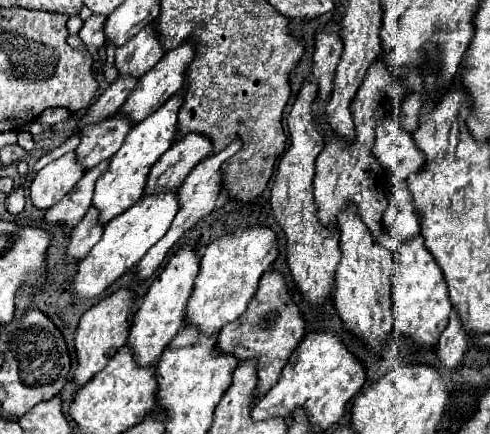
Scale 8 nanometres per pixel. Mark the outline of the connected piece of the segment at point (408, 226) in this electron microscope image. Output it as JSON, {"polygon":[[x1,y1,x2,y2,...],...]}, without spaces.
{"polygon":[[407,186,391,188,389,206,383,214,383,226,397,242,419,234,419,214]]}

